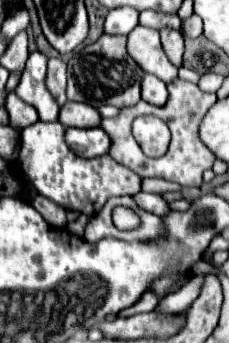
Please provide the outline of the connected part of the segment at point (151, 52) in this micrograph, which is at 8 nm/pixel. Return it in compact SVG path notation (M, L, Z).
M138 25L128 35L128 53L136 59L136 63L146 71L162 79L164 83L172 83L178 77L178 69L172 67L166 53L162 51L160 31Z

